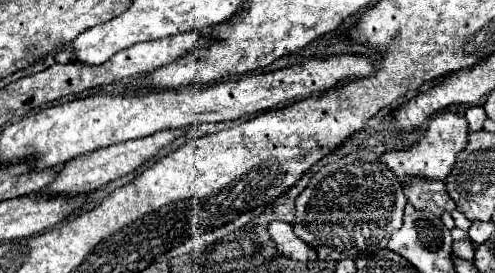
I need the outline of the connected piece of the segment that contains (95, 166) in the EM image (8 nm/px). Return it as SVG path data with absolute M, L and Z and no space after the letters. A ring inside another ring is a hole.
M188 126L188 128L180 128L180 130L164 130L164 132L158 132L158 134L152 134L148 138L136 138L132 142L120 142L120 144L114 144L114 146L108 146L104 150L94 150L90 156L80 156L80 158L74 158L72 162L66 162L64 168L58 172L56 180L46 186L42 192L44 194L82 194L82 192L92 192L92 190L98 190L102 186L106 186L110 180L116 180L120 176L126 176L130 174L132 170L136 170L138 166L142 166L146 160L150 160L158 150L162 150L164 146L172 144L176 138L188 134L194 126Z

